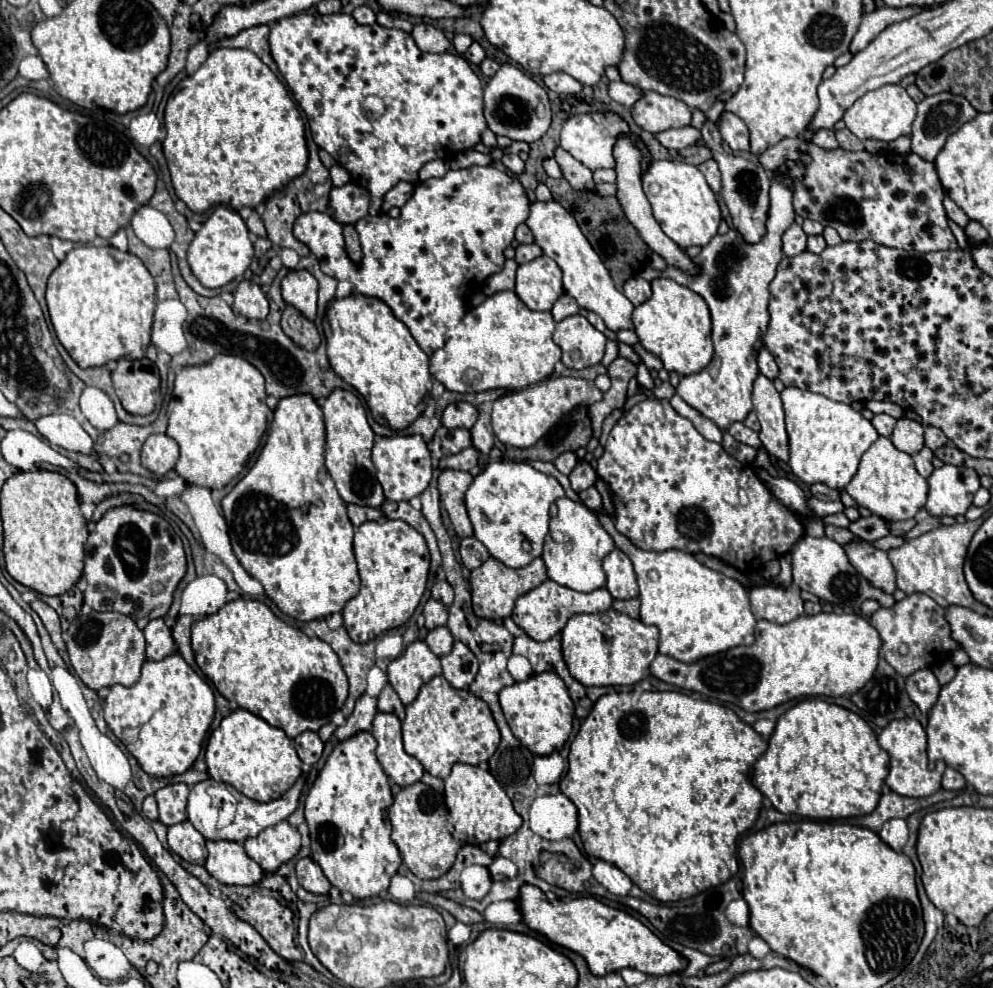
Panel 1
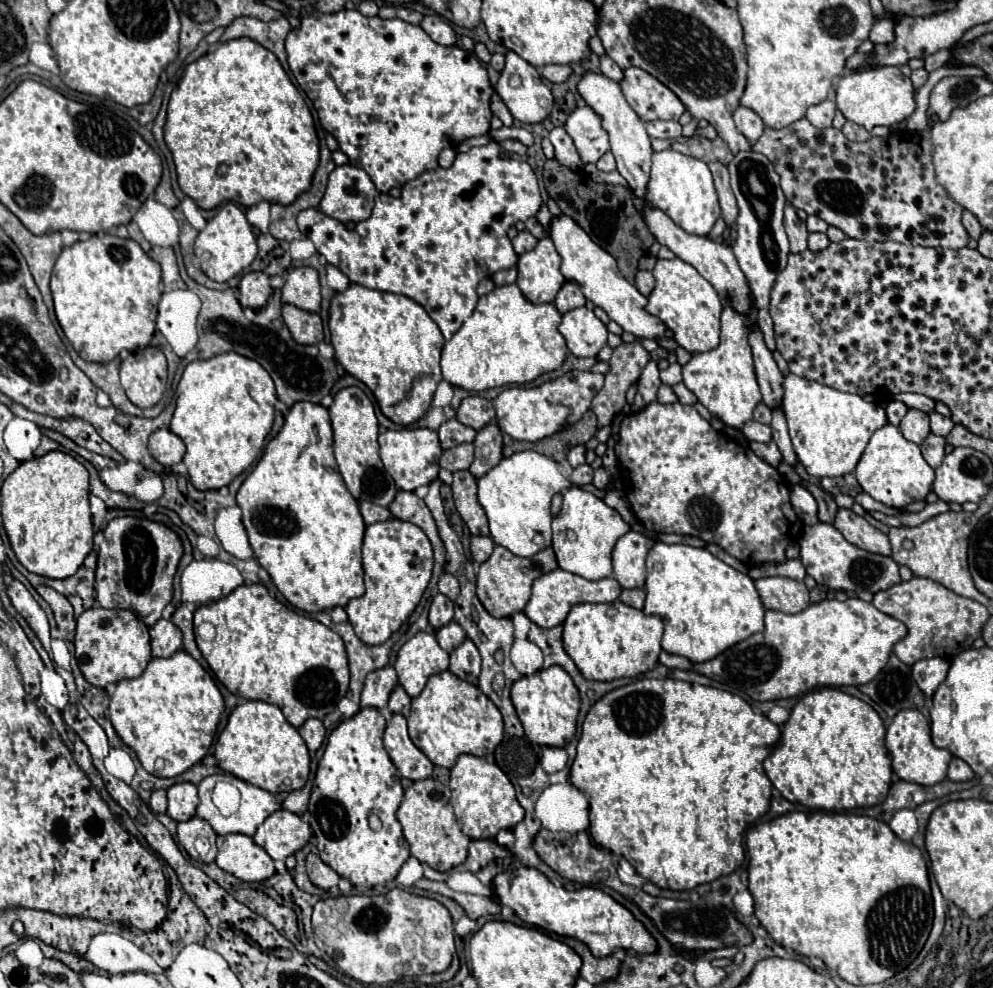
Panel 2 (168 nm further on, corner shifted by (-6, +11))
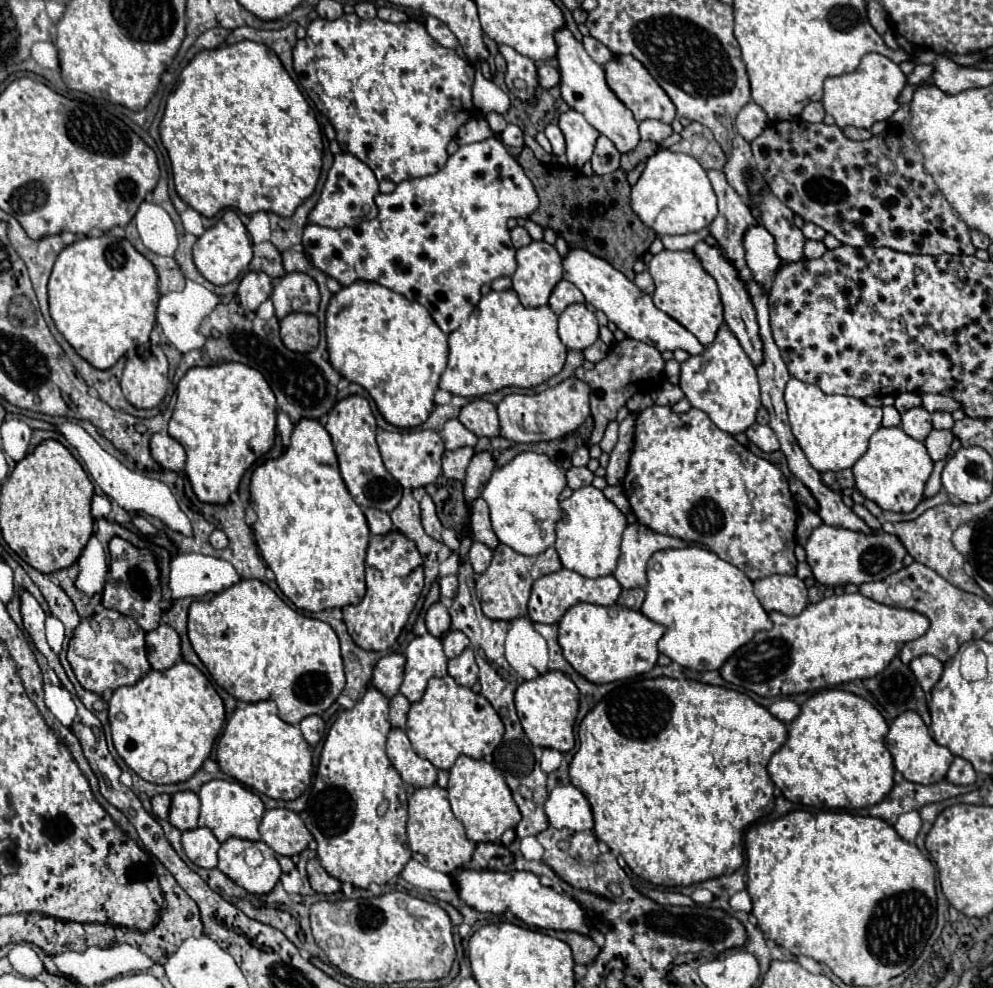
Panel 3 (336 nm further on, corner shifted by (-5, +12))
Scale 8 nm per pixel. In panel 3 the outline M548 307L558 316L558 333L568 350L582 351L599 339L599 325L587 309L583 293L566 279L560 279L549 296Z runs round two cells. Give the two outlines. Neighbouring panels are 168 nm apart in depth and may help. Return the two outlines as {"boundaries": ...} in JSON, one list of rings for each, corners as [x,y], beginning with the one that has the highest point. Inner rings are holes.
{"boundaries":[[[[561,278],[549,296],[548,307],[558,316],[573,303],[586,303],[585,297],[573,283]]],[[[573,303],[558,315],[558,333],[568,350],[582,351],[599,339],[599,325],[586,303]]]]}

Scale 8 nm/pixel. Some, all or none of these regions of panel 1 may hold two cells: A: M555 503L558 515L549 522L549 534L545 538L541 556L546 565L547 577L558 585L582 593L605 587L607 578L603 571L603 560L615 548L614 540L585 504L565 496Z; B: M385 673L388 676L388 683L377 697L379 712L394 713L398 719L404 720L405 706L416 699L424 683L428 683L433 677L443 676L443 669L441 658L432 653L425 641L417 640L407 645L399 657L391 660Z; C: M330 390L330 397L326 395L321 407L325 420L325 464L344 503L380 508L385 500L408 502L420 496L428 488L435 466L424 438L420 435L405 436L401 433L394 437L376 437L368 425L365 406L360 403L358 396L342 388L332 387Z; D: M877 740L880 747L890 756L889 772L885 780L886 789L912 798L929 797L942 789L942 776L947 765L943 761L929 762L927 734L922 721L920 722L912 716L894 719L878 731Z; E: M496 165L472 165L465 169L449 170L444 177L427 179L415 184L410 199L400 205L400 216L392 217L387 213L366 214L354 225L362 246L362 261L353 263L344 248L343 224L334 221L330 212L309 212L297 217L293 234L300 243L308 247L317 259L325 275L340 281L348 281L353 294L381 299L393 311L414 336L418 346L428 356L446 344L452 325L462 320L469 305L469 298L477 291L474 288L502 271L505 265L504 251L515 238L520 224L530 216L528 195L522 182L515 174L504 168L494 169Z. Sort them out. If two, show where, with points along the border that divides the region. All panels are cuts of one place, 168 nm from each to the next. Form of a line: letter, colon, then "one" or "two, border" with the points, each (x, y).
A: one
B: two, border (387, 684), (395, 691), (404, 706)
C: two, border (376, 437), (372, 442), (370, 458), (385, 499)
D: one
E: one

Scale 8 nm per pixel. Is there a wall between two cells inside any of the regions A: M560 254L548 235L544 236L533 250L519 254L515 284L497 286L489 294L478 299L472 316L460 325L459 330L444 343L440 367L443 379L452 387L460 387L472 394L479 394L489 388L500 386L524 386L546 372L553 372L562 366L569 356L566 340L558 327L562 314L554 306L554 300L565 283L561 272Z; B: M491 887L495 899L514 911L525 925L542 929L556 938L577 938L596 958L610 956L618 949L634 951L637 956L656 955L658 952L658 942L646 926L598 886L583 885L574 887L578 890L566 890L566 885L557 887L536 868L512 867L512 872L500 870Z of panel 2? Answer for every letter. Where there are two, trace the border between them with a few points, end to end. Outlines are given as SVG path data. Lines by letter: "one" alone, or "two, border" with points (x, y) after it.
A: two, border (516, 283), (519, 290), (533, 303), (553, 303)
B: one

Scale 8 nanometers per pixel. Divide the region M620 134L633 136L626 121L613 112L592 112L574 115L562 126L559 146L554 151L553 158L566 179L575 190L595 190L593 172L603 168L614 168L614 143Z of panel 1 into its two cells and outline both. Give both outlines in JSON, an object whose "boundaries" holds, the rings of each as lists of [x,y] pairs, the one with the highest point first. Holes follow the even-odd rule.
{"boundaries":[[[[592,112],[580,115],[574,115],[564,122],[562,126],[559,147],[565,149],[575,157],[590,171],[597,171],[603,168],[614,168],[615,159],[613,155],[614,143],[620,134],[633,136],[626,121],[613,112]]],[[[557,146],[553,158],[562,171],[563,179],[566,179],[571,187],[579,191],[595,190],[593,171],[572,157],[568,151]]]]}

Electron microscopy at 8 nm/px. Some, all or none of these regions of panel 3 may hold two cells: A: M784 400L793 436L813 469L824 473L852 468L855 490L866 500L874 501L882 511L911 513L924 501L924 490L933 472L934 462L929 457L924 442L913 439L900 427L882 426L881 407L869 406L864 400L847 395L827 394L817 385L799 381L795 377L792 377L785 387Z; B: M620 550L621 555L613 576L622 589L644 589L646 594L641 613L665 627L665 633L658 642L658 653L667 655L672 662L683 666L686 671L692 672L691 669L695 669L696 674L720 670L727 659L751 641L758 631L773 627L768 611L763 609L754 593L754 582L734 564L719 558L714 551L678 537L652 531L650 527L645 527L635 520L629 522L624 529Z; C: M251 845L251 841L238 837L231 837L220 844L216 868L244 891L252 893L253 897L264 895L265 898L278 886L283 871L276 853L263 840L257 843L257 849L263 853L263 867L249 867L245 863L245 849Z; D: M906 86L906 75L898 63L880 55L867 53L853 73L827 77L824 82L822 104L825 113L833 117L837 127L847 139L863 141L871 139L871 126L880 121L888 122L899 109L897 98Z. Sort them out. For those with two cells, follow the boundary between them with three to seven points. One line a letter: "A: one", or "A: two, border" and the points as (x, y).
A: two, border (882, 426), (869, 438), (866, 451), (854, 463), (853, 467)
B: two, border (694, 545), (658, 550), (646, 562), (645, 576), (647, 582), (645, 588)
C: one
D: two, border (842, 129), (847, 125), (870, 129)

